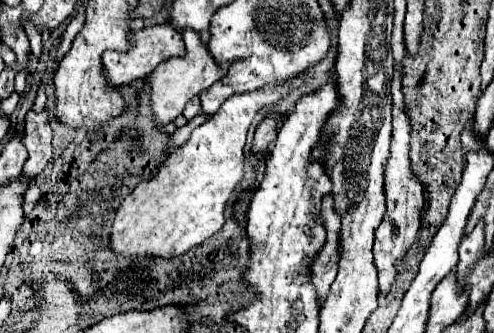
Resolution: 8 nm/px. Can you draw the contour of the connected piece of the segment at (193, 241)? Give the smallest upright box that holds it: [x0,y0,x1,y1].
[110,82,300,260]

